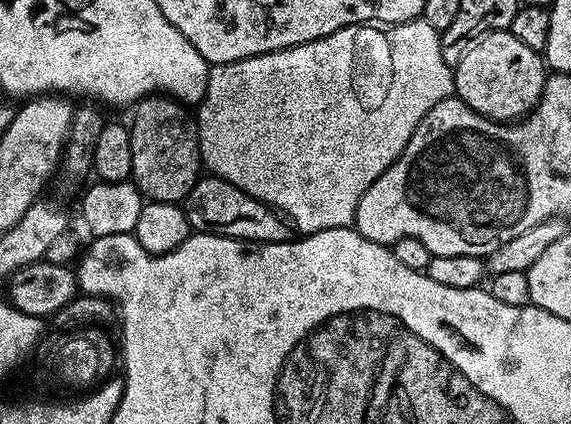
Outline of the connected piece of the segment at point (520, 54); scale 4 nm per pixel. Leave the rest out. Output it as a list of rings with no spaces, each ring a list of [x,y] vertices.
[[[511,30],[487,31],[464,48],[454,64],[454,91],[470,109],[497,121],[516,121],[528,114],[544,88],[546,63],[541,52],[522,45]]]

